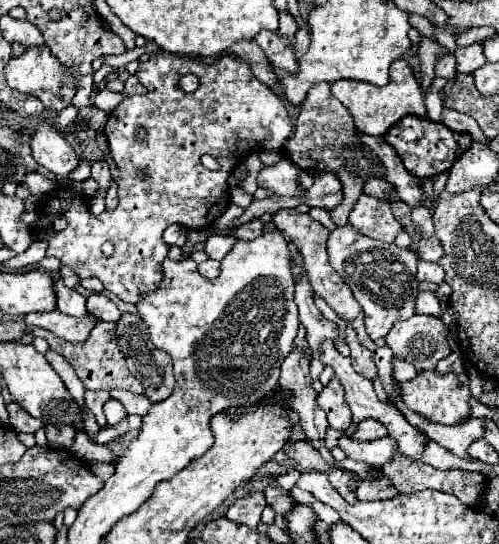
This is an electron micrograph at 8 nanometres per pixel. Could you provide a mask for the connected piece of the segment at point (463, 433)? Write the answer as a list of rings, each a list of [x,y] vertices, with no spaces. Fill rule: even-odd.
[[[399,400],[399,410],[409,420],[409,424],[413,424],[419,430],[423,430],[427,436],[431,436],[431,440],[439,442],[441,446],[445,446],[455,456],[459,456],[463,460],[475,460],[475,458],[471,458],[467,454],[467,449],[471,443],[483,438],[483,422],[479,418],[471,416],[463,424],[443,426],[443,424],[435,424],[435,422],[419,418],[401,400]]]

